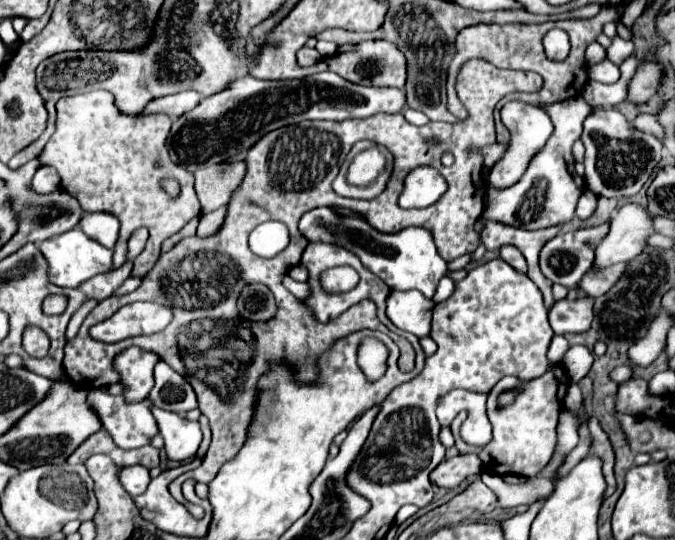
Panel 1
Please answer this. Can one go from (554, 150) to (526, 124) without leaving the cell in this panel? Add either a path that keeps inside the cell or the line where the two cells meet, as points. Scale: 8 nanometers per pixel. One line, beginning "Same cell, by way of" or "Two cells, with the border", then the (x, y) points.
Two cells, with the border (530, 165), (535, 155), (538, 155), (539, 151), (542, 151), (543, 147), (549, 142), (554, 131), (551, 116), (543, 108)

